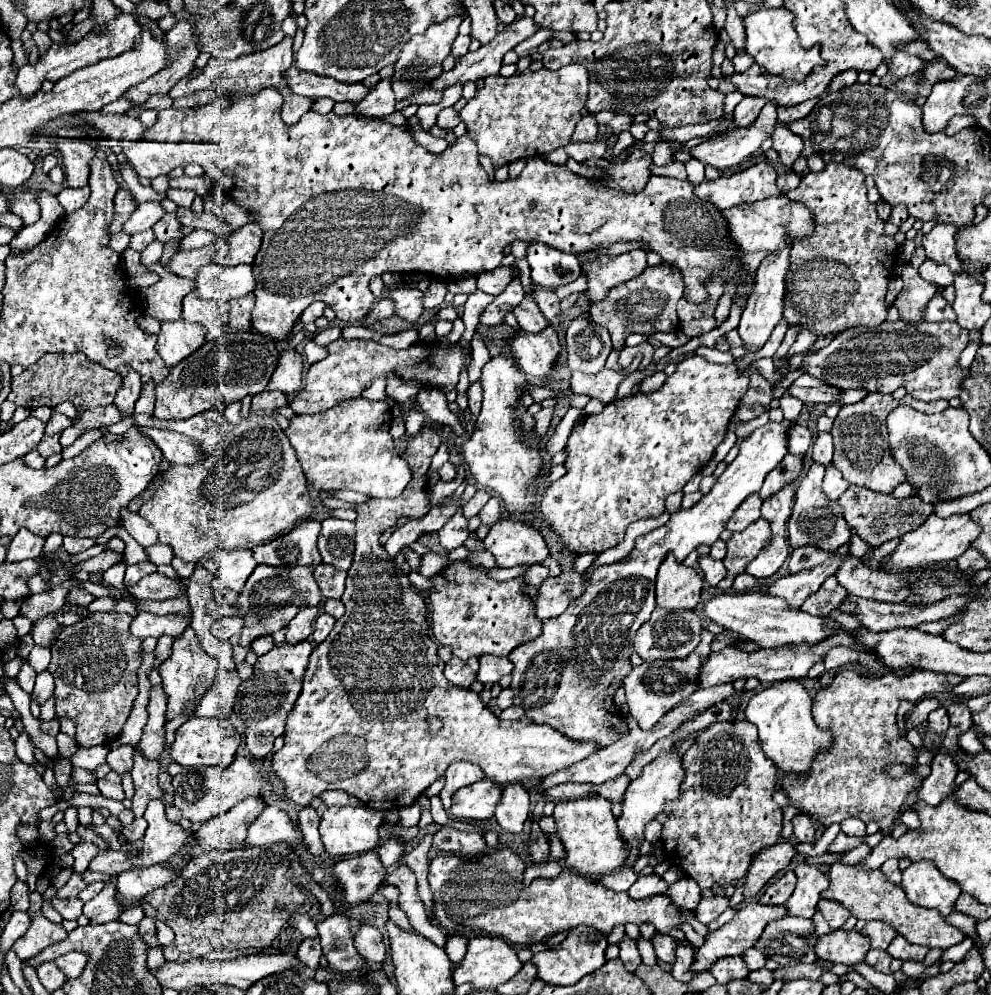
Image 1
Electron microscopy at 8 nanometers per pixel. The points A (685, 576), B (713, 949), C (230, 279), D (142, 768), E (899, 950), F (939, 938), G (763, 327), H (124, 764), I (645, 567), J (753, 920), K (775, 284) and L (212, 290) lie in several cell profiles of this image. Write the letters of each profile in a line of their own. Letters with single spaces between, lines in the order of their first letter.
A
B J
C L
D
E
F
G K
H
I

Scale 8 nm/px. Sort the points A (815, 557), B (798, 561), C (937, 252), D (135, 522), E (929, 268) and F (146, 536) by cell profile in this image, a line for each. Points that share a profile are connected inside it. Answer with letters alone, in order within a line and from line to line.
A B
C
D F
E

